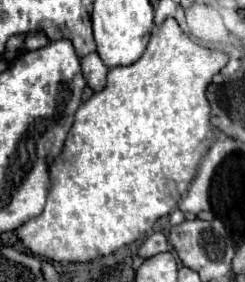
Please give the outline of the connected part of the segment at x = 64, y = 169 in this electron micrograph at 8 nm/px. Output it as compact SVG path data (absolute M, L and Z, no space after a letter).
M168 17L156 27L144 55L132 65L112 67L106 87L78 107L64 151L50 167L52 187L44 211L16 229L22 243L32 253L58 263L80 263L110 255L142 239L160 217L170 215L214 141L210 125L212 107L206 89L226 63L228 55L224 51L208 49L192 41L174 17Z

